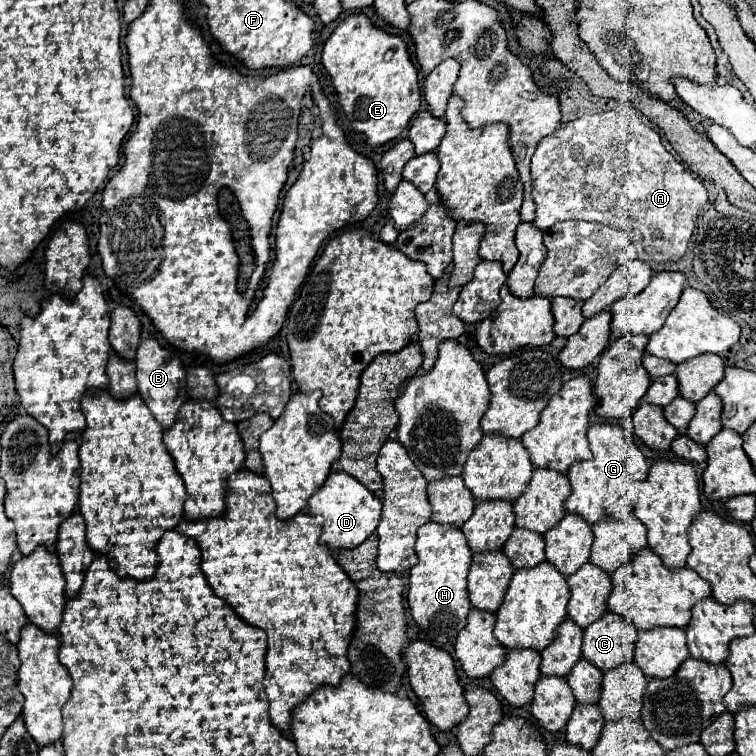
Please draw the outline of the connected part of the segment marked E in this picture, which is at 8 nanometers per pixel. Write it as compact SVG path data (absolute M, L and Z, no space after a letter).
M352 14L336 26L324 44L322 66L330 74L338 102L354 132L364 134L372 148L396 140L410 118L420 110L418 70L410 62L406 42L400 36L376 28L364 14Z

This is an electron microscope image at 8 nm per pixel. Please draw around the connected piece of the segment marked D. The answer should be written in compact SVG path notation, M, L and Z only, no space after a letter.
M332 472L324 486L310 498L308 502L308 512L312 516L322 516L322 536L320 544L328 546L332 552L344 550L344 548L356 548L360 546L368 536L374 534L380 522L380 512L382 512L382 502L368 494L366 488L354 478L344 472Z

